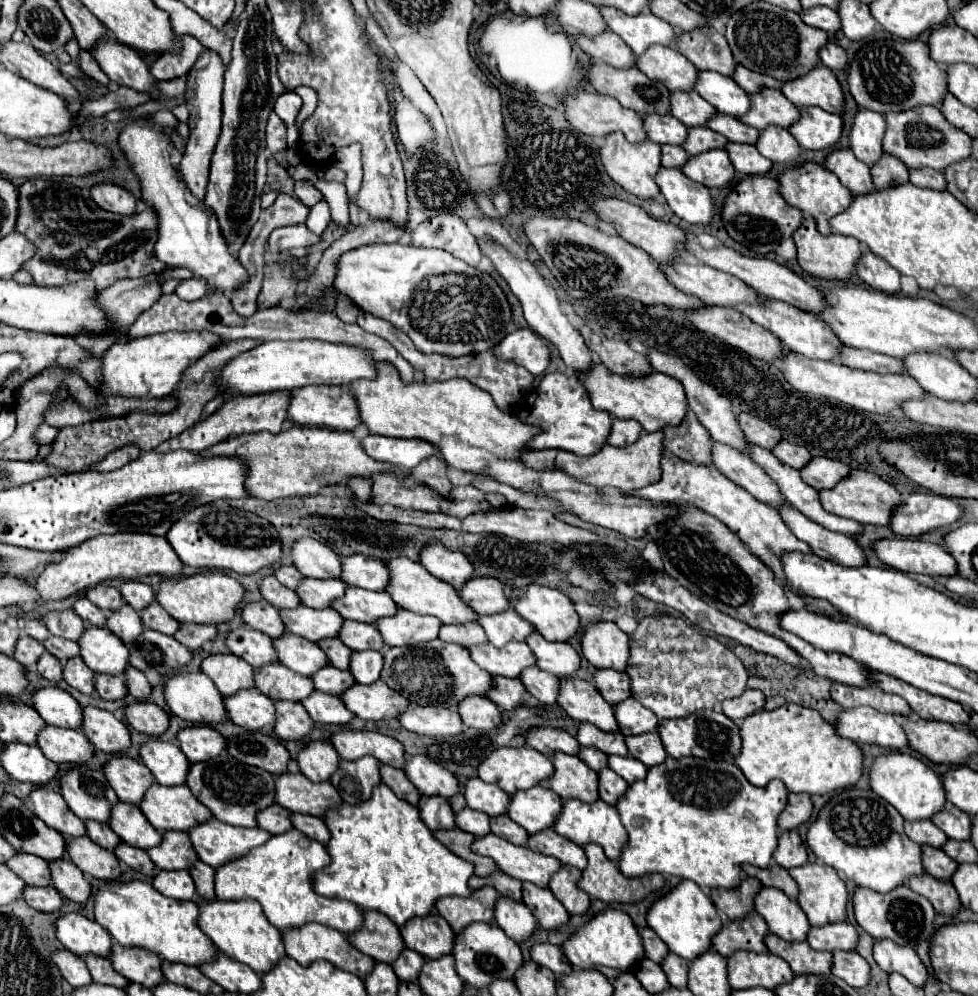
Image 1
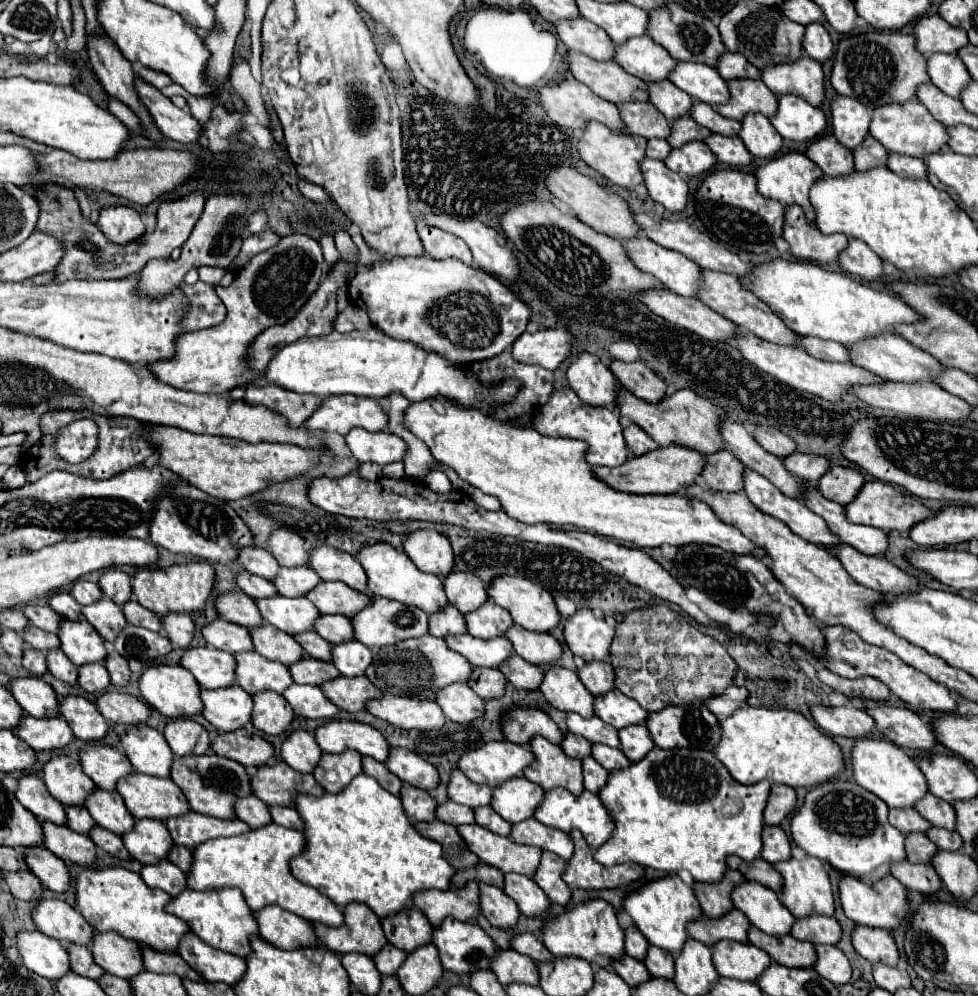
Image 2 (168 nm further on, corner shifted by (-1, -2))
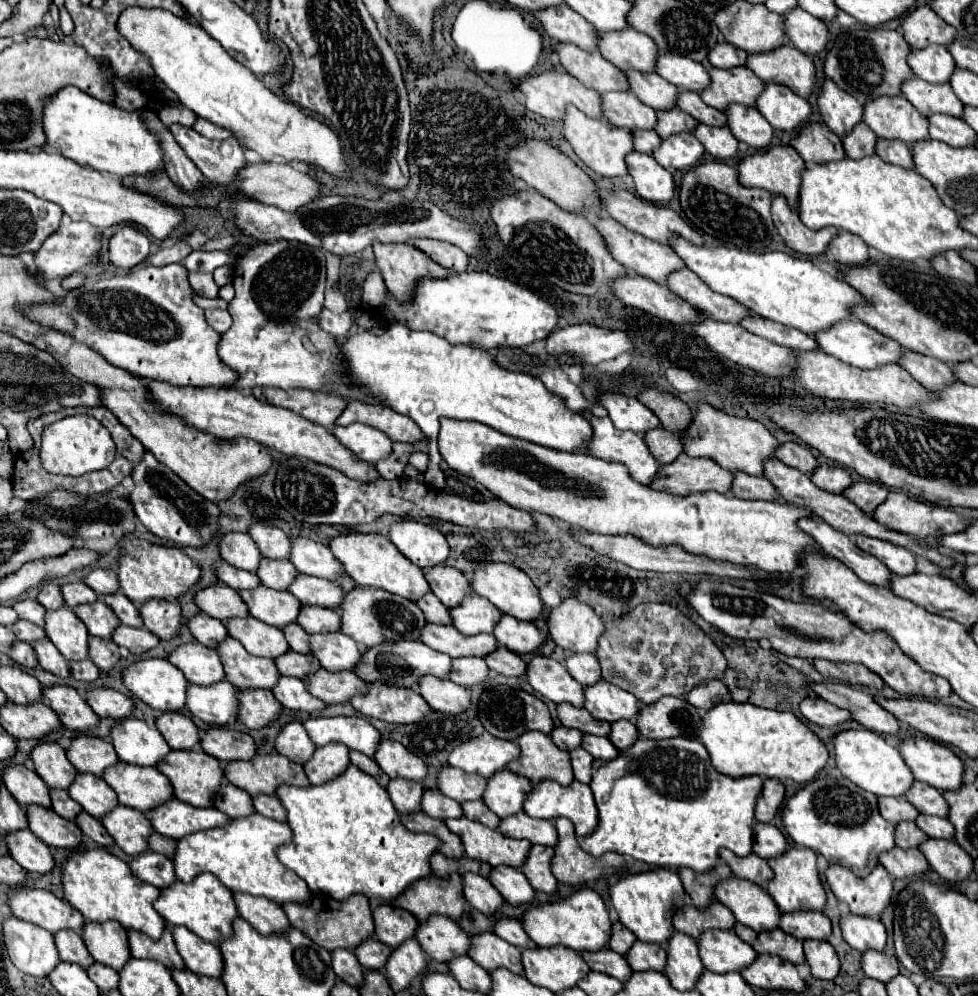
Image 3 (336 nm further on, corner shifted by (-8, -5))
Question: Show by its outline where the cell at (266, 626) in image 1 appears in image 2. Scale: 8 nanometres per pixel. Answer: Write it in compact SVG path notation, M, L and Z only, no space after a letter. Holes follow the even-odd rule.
M226 592L218 598L216 608L220 616L228 622L240 624L244 628L262 626L264 618L260 616L260 610L256 608L256 602L244 594L244 592Z

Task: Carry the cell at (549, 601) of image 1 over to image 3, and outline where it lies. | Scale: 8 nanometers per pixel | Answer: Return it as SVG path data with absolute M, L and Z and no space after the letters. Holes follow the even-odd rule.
M481 563L469 575L469 585L477 595L489 599L499 611L503 611L519 621L535 621L539 617L539 613L543 611L543 603L539 599L537 587L521 569L517 569L511 563Z

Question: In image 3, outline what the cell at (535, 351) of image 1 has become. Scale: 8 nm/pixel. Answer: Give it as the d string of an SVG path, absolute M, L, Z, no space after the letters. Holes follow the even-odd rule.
M569 325L569 327L553 331L547 337L547 353L551 353L551 355L573 353L585 365L599 365L601 361L615 359L617 355L633 351L633 349L635 349L635 345L631 345L631 339L625 331L613 331L613 329L605 329L605 327L595 327L595 325Z

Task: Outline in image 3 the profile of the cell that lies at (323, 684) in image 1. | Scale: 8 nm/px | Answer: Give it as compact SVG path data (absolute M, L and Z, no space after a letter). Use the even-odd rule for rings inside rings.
M287 651L279 657L275 657L273 661L279 667L281 675L293 675L293 677L299 677L299 679L305 679L305 675L315 671L315 667L321 667L315 657L301 655L301 653L295 653L295 651Z

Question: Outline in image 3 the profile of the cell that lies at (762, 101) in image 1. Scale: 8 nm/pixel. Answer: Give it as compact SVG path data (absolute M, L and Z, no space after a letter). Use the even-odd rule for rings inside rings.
M709 65L707 71L711 77L711 87L699 95L707 105L719 111L725 111L729 103L755 105L755 99L763 91L763 81L747 67L735 67L735 71L719 71Z

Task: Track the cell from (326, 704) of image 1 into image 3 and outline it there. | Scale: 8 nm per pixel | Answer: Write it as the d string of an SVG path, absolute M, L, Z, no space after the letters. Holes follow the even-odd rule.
M279 677L279 683L275 683L275 687L271 689L275 699L287 707L287 709L293 709L293 711L307 711L307 713L319 713L325 709L325 703L315 699L305 683L297 677Z

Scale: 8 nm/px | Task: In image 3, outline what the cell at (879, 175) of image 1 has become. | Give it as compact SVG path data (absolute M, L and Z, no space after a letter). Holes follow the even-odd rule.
M857 123L841 141L843 141L843 149L845 149L847 157L861 159L863 151L865 151L865 155L875 153L875 139L877 139L877 135L865 123Z

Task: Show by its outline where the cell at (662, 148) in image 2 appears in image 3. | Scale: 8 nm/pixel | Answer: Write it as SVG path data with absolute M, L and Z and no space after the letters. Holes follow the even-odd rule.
M631 131L633 147L641 153L651 153L655 147L659 147L661 137L655 131Z

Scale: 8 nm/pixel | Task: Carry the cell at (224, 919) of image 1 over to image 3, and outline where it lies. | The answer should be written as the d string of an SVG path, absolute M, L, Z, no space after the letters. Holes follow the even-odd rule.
M199 873L191 883L175 881L171 887L161 889L159 897L153 901L153 907L169 925L189 927L189 931L199 935L203 941L215 945L231 935L231 921L237 917L231 891L211 873Z

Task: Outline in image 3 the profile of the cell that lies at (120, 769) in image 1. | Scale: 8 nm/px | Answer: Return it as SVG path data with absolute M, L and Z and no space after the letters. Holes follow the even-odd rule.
M77 735L75 739L71 739L71 745L65 753L71 765L77 767L77 771L93 773L97 777L101 777L107 767L119 761L111 741L91 735Z

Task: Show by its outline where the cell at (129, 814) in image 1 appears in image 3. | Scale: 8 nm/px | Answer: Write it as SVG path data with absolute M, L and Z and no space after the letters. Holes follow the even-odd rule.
M77 773L67 793L83 807L83 811L93 815L95 819L99 819L101 815L117 807L115 791L111 791L111 787L101 777L95 777L95 775Z

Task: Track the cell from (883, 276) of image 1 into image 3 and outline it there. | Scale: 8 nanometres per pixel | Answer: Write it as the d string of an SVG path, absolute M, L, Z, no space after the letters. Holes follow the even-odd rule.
M839 231L835 239L829 243L831 259L841 265L863 265L869 261L869 249L857 235L849 231Z

